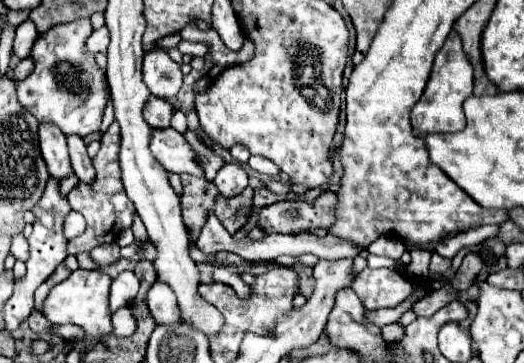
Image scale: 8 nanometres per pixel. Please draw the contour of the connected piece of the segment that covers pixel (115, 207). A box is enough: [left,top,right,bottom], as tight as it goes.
[68,123,132,255]

